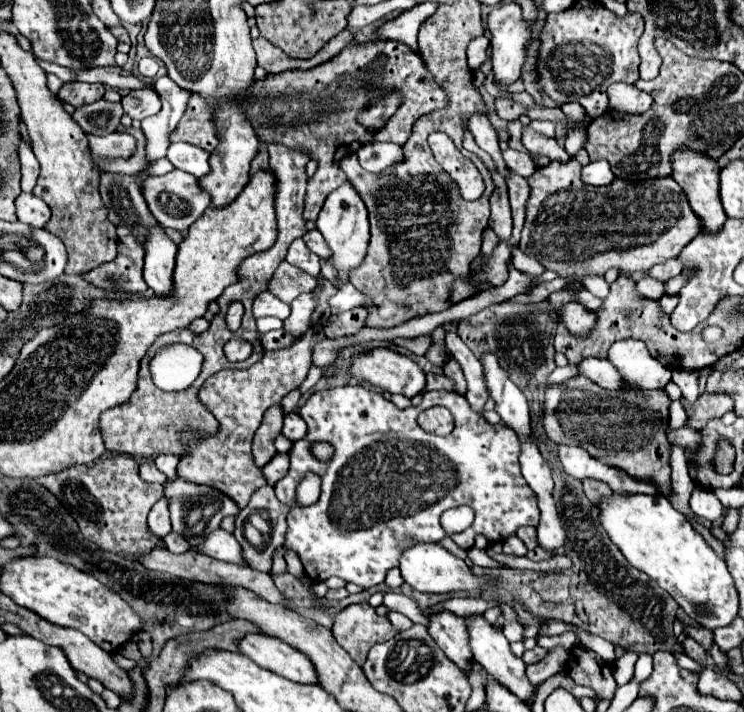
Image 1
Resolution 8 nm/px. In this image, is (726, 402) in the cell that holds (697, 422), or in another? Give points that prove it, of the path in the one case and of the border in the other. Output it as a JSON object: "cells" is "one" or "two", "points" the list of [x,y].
{"cells":"one","points":[[704,419]]}

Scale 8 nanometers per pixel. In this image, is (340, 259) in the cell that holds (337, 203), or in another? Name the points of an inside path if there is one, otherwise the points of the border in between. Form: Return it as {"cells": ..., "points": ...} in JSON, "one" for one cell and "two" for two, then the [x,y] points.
{"cells":"one","points":[[333,244]]}

